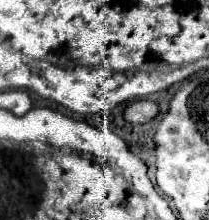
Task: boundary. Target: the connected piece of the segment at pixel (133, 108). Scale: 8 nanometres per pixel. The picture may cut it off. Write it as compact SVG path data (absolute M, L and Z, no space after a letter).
M131 101L125 111L123 111L123 119L129 123L147 123L149 119L153 119L159 113L157 103L153 101Z

